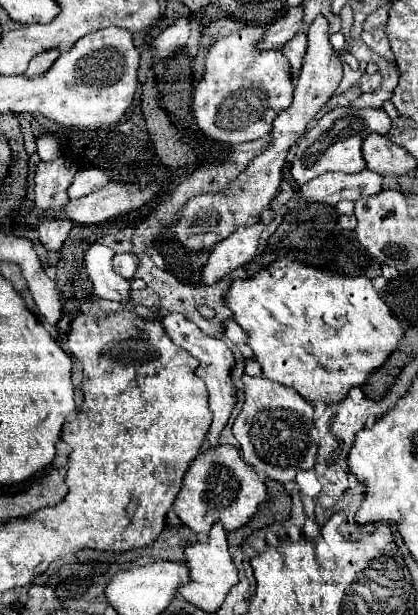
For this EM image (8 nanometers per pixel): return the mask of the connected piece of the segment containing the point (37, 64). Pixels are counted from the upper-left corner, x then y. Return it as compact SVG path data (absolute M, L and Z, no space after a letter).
M49 48L49 50L43 50L41 54L37 54L31 62L29 62L29 68L27 68L27 76L39 76L43 72L47 72L47 68L51 68L51 64L57 60L59 56L59 48Z

